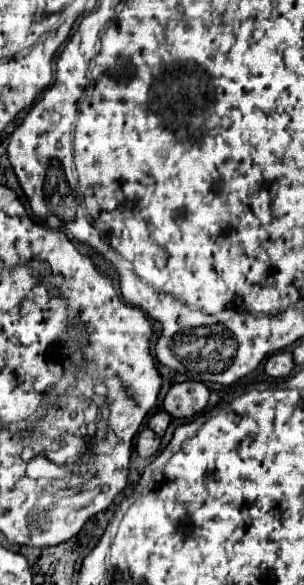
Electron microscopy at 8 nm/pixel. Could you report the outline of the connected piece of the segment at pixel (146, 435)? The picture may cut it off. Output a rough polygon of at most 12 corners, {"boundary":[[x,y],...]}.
{"boundary":[[143,429],[137,437],[135,453],[151,457],[157,453],[161,439]]}

